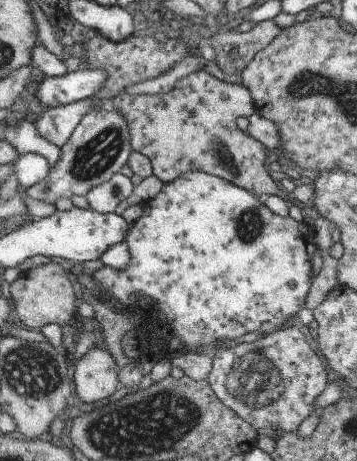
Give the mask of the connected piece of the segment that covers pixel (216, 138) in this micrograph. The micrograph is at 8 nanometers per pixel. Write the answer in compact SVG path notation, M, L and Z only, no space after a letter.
M200 68L176 82L173 89L158 94L124 93L112 100L111 106L119 111L130 125L130 144L134 151L141 152L153 162L155 176L163 183L174 182L191 170L204 171L228 182L236 183L252 191L257 197L262 194L280 195L276 182L272 182L266 165L266 150L269 148L247 131L238 128L236 120L240 116L252 116L257 108L248 87L243 83L230 83L218 80Z

